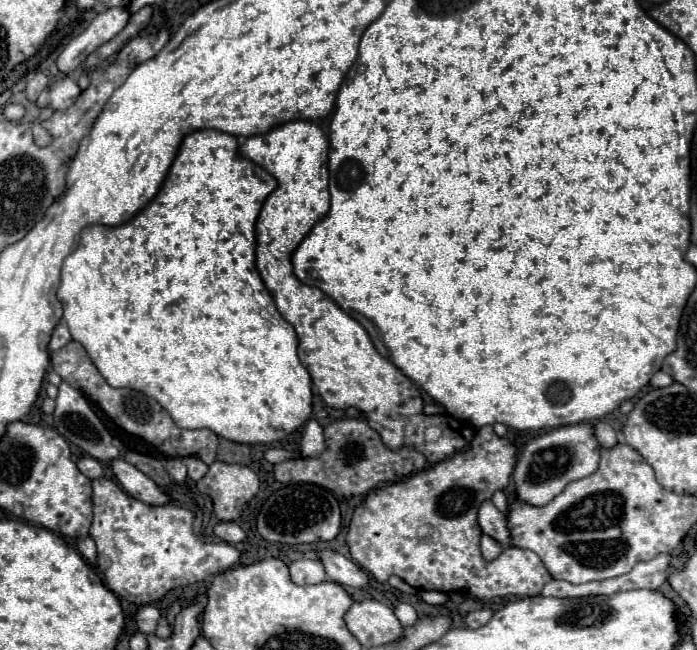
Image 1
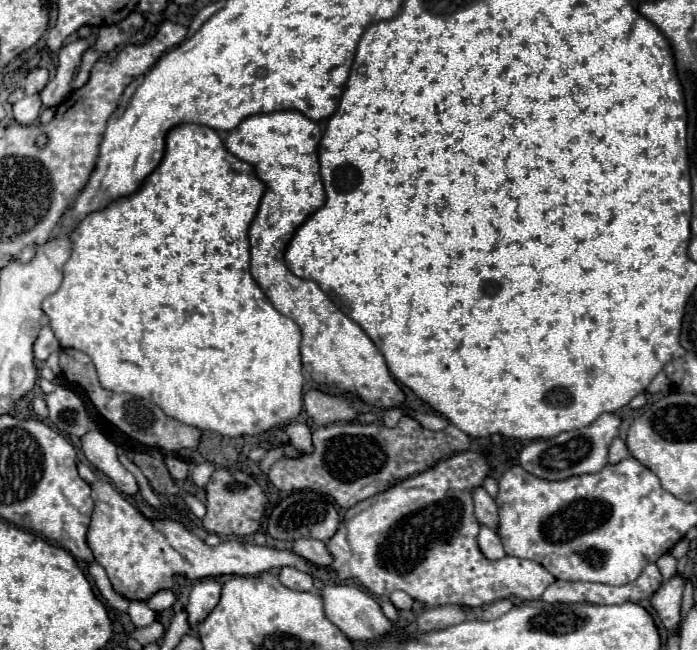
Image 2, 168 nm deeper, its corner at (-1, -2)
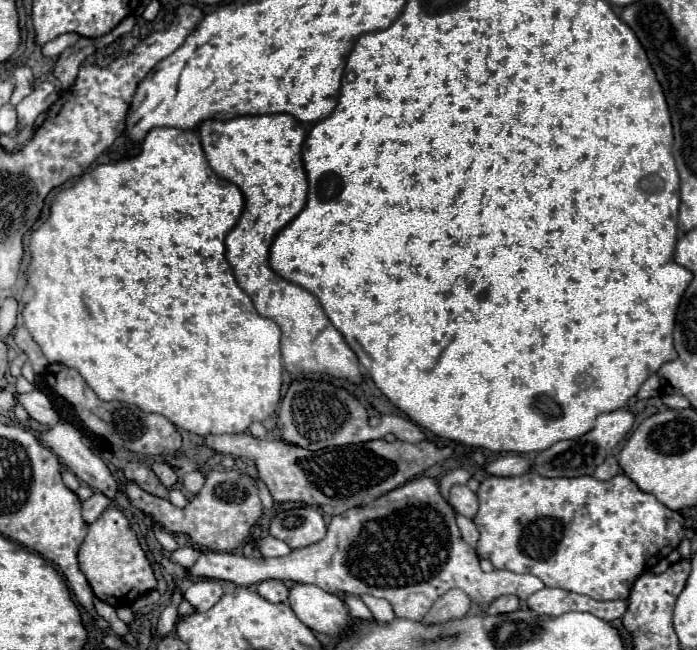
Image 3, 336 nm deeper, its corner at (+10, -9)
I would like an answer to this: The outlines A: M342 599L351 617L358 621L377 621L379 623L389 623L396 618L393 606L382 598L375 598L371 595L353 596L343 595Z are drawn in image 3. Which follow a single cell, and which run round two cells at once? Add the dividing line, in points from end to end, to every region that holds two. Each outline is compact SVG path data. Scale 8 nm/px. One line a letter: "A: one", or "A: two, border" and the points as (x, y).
A: two, border (360, 597), (368, 607), (374, 620)

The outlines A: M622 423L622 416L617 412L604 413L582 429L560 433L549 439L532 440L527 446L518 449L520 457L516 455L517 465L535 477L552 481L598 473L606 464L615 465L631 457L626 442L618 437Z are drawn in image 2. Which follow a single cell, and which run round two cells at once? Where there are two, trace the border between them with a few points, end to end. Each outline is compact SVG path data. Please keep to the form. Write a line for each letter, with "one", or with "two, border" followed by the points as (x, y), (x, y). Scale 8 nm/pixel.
A: two, border (617, 436), (608, 448), (609, 463)

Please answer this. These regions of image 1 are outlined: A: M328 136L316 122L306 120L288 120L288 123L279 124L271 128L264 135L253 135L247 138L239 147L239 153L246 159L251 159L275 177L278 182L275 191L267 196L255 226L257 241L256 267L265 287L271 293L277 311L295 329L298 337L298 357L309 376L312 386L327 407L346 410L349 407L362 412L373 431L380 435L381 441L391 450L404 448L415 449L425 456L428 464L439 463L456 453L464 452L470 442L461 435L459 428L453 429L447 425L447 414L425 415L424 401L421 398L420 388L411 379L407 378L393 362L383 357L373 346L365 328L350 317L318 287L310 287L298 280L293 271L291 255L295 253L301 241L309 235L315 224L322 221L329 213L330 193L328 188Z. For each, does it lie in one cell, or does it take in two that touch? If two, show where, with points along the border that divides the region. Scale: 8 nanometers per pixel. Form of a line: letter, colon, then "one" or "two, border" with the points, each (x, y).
A: one

